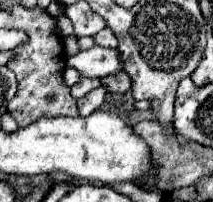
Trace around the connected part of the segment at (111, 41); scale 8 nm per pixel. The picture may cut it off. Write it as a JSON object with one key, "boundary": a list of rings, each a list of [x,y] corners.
{"boundary":[[[103,28],[103,30],[97,32],[93,38],[95,38],[95,44],[99,44],[99,46],[105,46],[105,48],[117,48],[117,36],[115,36],[109,28]]]}

